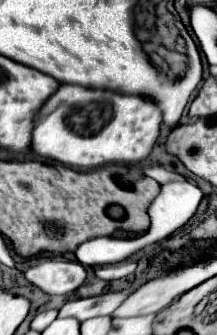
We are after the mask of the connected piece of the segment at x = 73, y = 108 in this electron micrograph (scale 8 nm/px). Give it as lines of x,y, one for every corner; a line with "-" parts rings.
63,84
41,106
33,122
31,148
45,158
71,168
97,168
103,164
133,164
151,154
159,136
159,108
141,96
125,96
109,90
91,90

